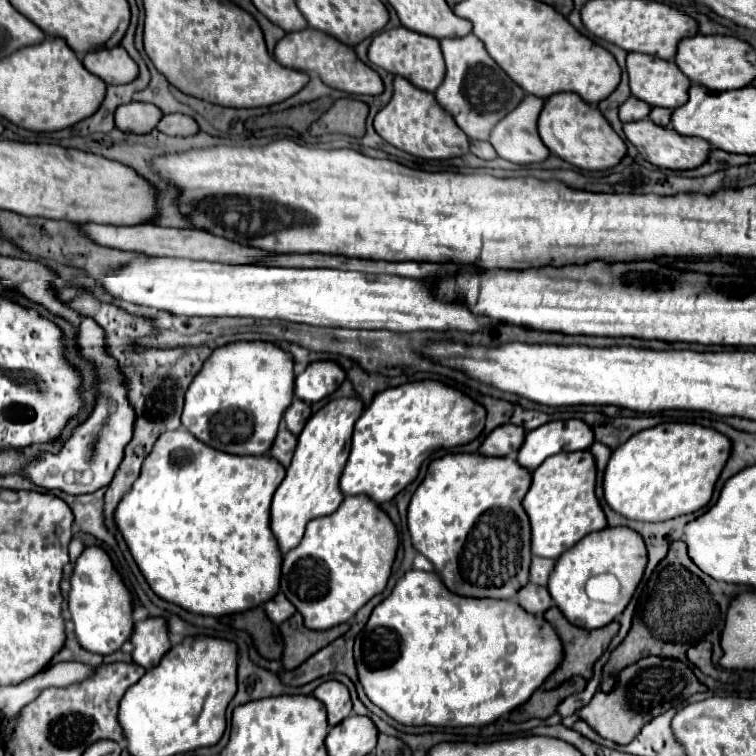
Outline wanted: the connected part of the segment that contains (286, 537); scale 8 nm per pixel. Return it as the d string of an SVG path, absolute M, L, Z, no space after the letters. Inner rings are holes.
M333 398L309 418L303 432L299 434L299 444L293 454L293 462L287 468L285 480L275 490L271 504L271 528L279 540L283 554L287 554L301 542L305 524L309 520L331 514L343 502L345 496L341 496L337 480L341 478L341 468L345 468L345 460L349 456L349 440L353 434L353 424L361 414L363 414L361 398Z

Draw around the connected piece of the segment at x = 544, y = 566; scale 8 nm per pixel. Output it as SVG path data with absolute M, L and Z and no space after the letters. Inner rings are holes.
M533 556L533 562L531 562L531 582L539 584L539 586L547 586L547 580L549 580L549 574L553 572L553 568L555 568L555 560Z

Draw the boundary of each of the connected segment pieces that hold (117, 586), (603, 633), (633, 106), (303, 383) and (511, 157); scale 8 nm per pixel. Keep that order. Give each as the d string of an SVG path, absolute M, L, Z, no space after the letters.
M89 546L75 562L69 592L69 612L75 622L79 644L97 654L117 652L133 634L133 596L115 570L109 554L99 546Z
M551 606L545 612L545 618L549 622L553 622L553 626L557 626L557 632L563 640L563 650L565 650L565 658L561 662L561 666L549 676L549 680L543 684L545 690L553 690L557 686L561 686L565 680L569 680L571 676L583 676L583 678L591 678L593 676L593 664L601 658L601 654L607 650L609 642L613 640L613 636L619 632L619 620L613 620L611 624L603 626L601 630L587 630L587 628L577 628L575 624L571 626L569 620L565 620L565 616L561 616L561 610L557 606Z
M629 96L621 106L619 106L619 120L621 122L635 122L635 120L645 120L651 112L651 106L645 104L643 100L637 100L635 96Z
M333 360L311 362L303 374L295 378L295 394L305 402L319 402L331 396L345 380L345 370Z
M525 96L521 104L493 128L489 142L501 158L515 164L533 164L543 162L549 156L549 150L537 134L541 108L541 98Z

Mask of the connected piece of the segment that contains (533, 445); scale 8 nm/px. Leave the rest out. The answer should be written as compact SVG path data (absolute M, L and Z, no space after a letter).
M553 420L525 436L517 460L521 466L535 470L553 454L587 450L593 442L593 430L583 420Z

